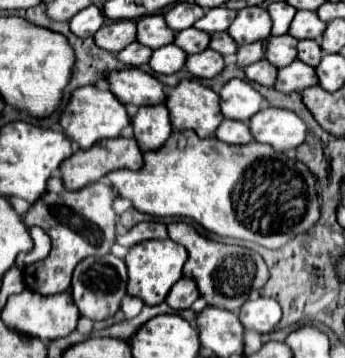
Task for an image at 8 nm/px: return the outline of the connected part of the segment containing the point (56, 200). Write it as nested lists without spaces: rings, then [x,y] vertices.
[[[52,177],[50,189],[46,189],[46,193],[34,205],[30,205],[28,213],[24,215],[24,225],[42,227],[52,239],[50,255],[24,269],[24,283],[30,291],[36,291],[40,295],[62,293],[70,287],[72,271],[82,259],[90,255],[110,253],[110,247],[116,241],[116,213],[112,209],[114,199],[114,189],[100,181],[78,191],[68,191],[64,189],[60,177]]]

